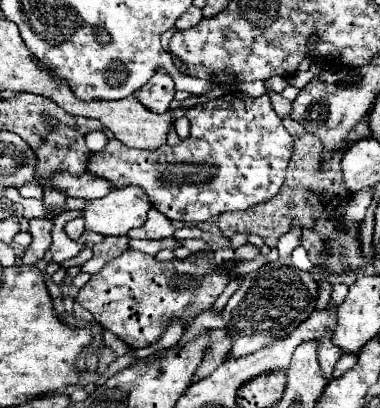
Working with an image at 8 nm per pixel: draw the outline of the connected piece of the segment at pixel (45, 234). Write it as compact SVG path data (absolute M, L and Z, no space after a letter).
M32 218L30 220L30 234L32 234L32 242L22 258L24 264L28 266L34 266L42 256L44 252L50 248L52 244L52 220L50 218Z

